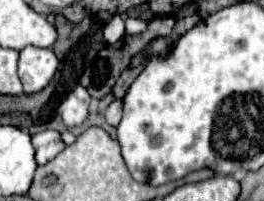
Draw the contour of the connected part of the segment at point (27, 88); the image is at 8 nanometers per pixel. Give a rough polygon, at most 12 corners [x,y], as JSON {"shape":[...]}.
{"shape":[[50,48],[20,52],[24,94],[40,92],[58,70]]}

